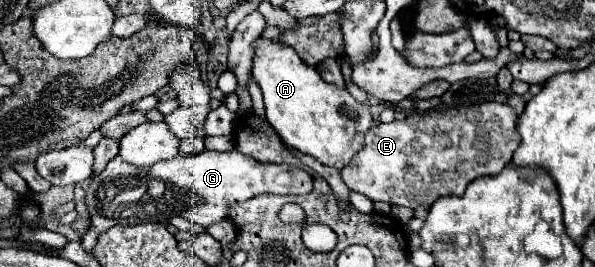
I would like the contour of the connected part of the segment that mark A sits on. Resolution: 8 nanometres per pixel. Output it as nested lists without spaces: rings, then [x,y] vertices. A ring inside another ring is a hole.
[[[259,38],[253,44],[253,78],[263,92],[267,122],[291,148],[313,156],[325,166],[341,170],[363,146],[363,134],[371,128],[373,116],[345,88],[327,84],[319,72],[297,56],[297,52],[279,44],[279,40]]]

